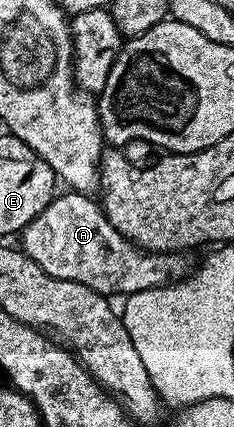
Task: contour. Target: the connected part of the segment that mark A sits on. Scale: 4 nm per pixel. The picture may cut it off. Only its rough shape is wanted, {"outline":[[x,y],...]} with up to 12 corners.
{"outline":[[61,192],[22,230],[46,275],[105,295],[189,276],[87,193]]}

